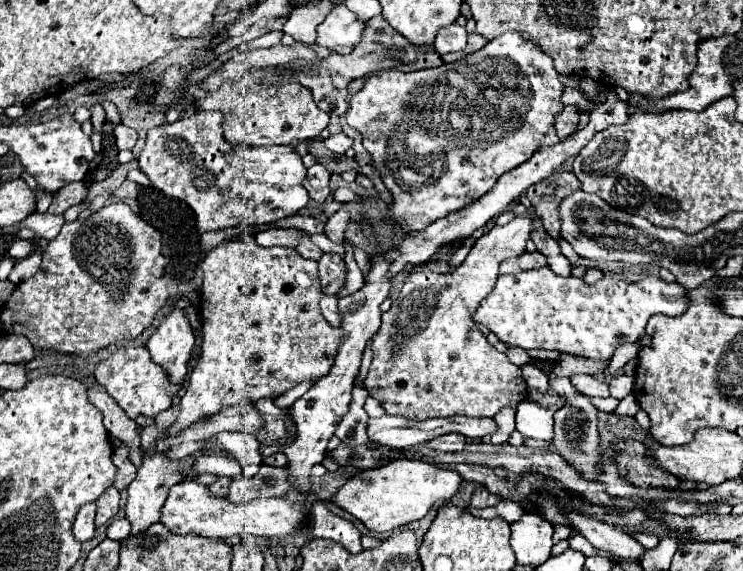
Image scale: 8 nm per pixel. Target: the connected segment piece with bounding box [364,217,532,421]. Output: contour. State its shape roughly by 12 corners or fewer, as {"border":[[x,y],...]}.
{"border":[[528,217],[454,273],[404,281],[364,379],[388,415],[494,417],[528,397],[472,315]]}

